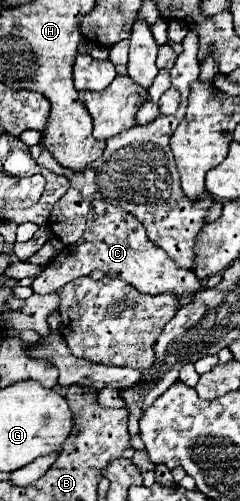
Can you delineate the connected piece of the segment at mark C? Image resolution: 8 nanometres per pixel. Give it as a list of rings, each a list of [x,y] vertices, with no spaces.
[[[92,200],[82,238],[76,244],[66,246],[44,268],[44,272],[34,280],[32,290],[38,294],[52,294],[70,280],[88,276],[92,270],[102,270],[110,278],[122,278],[144,294],[172,292],[178,298],[186,298],[200,290],[200,280],[194,272],[182,270],[162,248],[156,248],[156,244],[146,238],[144,226],[134,216],[104,200]]]

